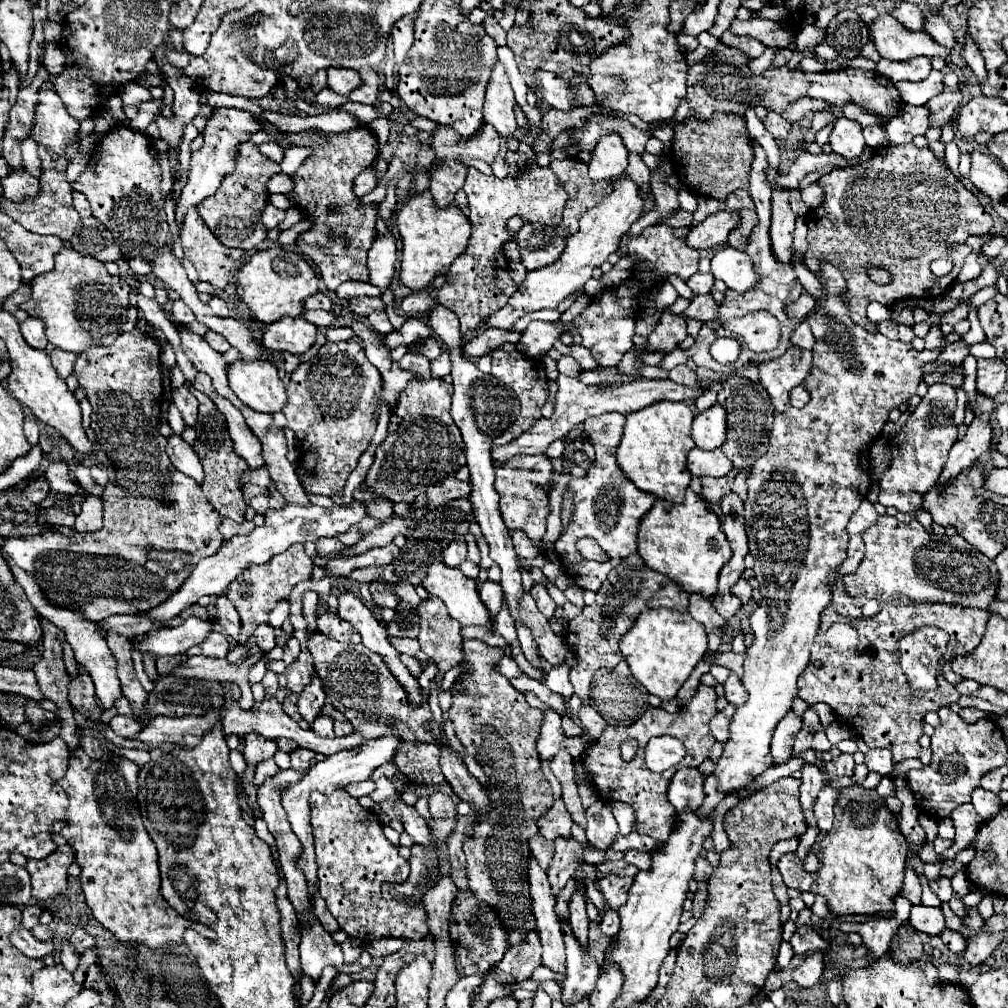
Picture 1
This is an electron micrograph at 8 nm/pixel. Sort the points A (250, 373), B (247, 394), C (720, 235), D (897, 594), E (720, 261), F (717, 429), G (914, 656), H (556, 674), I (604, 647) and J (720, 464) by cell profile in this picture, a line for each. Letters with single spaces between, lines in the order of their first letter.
A B
C
D
E
F
G
H
I
J

